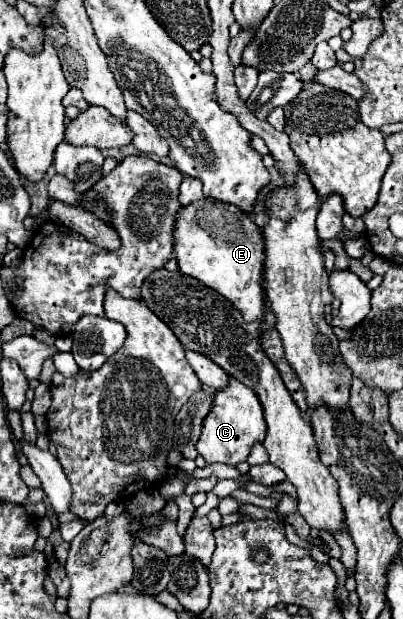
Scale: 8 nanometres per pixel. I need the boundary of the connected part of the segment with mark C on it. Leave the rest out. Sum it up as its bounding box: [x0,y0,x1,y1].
[196,378,266,466]

